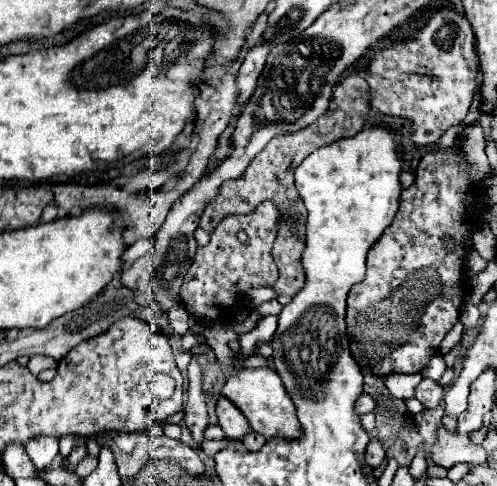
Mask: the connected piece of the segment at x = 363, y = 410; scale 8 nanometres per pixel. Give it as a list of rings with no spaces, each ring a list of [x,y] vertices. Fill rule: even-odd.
[[[360,394],[360,398],[358,398],[358,402],[356,402],[356,412],[358,414],[368,414],[368,412],[374,412],[374,408],[376,408],[376,402],[374,402],[374,398],[370,396],[370,394]]]

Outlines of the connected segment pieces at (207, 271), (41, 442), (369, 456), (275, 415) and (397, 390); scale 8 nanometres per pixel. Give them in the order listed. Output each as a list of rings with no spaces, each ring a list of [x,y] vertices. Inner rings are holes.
[[[272,202],[260,204],[252,214],[224,218],[210,232],[210,244],[196,250],[180,288],[180,304],[192,316],[206,322],[240,316],[248,306],[248,292],[252,288],[272,288],[278,280],[278,268],[272,258],[276,220],[278,208]],[[240,232],[246,232],[248,242],[238,240]]]
[[[54,436],[32,438],[26,446],[26,452],[32,458],[32,462],[38,466],[38,470],[44,470],[52,464],[52,460],[58,454],[58,438]]]
[[[372,438],[366,448],[366,464],[372,468],[378,468],[380,462],[384,460],[384,456],[386,456],[386,452],[382,448],[382,442],[378,438]]]
[[[262,366],[262,368],[234,370],[226,378],[226,382],[222,386],[222,394],[248,418],[252,430],[262,434],[264,438],[274,438],[274,436],[298,438],[300,436],[300,424],[296,418],[296,408],[294,408],[290,396],[286,394],[282,380],[274,368]]]
[[[390,374],[390,376],[384,378],[386,388],[390,390],[390,394],[394,394],[400,400],[410,400],[414,396],[414,390],[420,384],[420,380],[422,380],[420,374],[408,374],[408,376]]]

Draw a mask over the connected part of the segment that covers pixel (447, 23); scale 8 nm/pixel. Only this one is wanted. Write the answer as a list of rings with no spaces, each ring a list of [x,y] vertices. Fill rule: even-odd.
[[[436,12],[428,24],[416,34],[414,40],[402,42],[402,44],[392,44],[390,48],[378,50],[368,66],[366,72],[366,80],[370,84],[370,102],[372,108],[376,108],[382,114],[388,116],[402,116],[402,118],[410,118],[414,122],[414,130],[412,130],[412,142],[416,146],[430,146],[436,144],[438,138],[450,128],[460,124],[466,114],[468,108],[474,100],[474,94],[478,90],[476,84],[476,74],[478,74],[478,58],[476,58],[476,50],[474,50],[474,32],[468,24],[468,20],[456,12]]]

